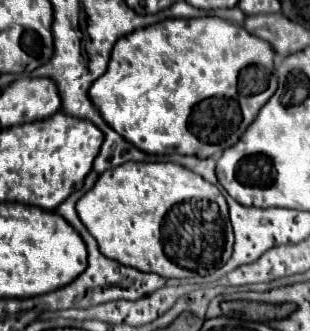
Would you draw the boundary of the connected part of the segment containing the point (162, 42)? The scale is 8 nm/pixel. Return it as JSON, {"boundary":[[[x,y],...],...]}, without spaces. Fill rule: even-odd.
{"boundary":[[[219,16],[169,18],[139,28],[117,40],[107,72],[99,76],[89,96],[109,126],[149,154],[193,154],[209,158],[239,142],[257,112],[277,90],[275,50],[269,42],[249,34],[245,26]]]}

